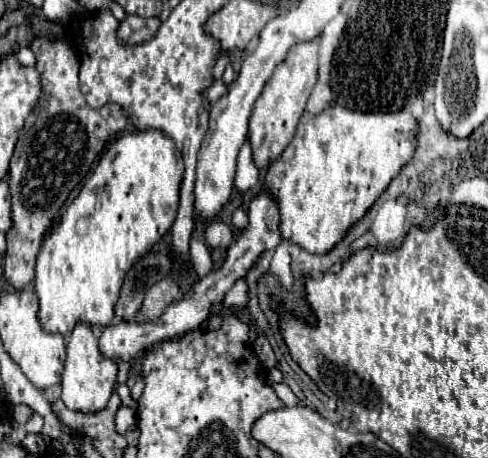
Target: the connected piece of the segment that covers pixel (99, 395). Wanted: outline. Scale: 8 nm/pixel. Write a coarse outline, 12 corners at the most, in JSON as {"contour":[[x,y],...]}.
{"contour":[[92,325],[68,339],[64,405],[104,409],[118,365],[100,351]]}

